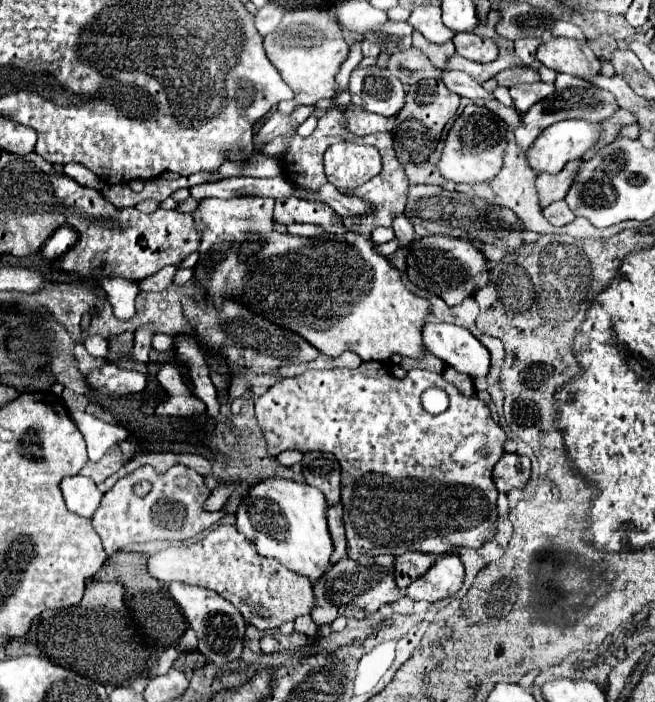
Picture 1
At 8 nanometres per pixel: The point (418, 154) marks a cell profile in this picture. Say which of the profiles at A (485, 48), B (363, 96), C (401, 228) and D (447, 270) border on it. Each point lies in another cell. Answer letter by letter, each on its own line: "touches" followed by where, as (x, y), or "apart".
A: apart
B: touches (403, 104)
C: apart
D: apart

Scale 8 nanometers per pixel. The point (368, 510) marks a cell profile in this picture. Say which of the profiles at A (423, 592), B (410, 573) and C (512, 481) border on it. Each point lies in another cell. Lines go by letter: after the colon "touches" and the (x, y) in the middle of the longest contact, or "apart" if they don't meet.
A: touches (445, 552)
B: touches (416, 551)
C: touches (492, 472)

